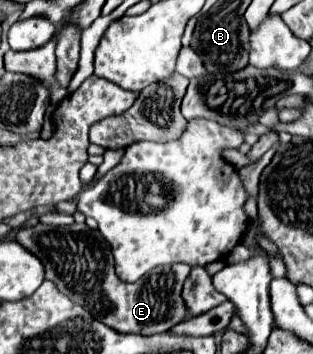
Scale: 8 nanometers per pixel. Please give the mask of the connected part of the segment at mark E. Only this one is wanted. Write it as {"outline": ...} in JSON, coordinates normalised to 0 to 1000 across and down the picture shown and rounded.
{"outline":[[[118,630],[112,641],[61,653],[54,681],[67,681],[105,720],[137,737],[144,782],[169,788],[169,799],[201,833],[214,833],[233,856],[278,867],[291,890],[316,895],[323,912],[348,918],[355,929],[374,929],[380,941],[495,946],[527,941],[559,918],[546,941],[597,952],[655,952],[681,946],[687,935],[712,935],[751,890],[744,862],[719,850],[693,862],[693,873],[668,873],[649,890],[591,901],[604,884],[578,850],[578,805],[610,766],[610,754],[591,743],[495,754],[431,799],[380,794],[348,686],[310,647],[284,647],[272,630],[233,630],[220,641],[157,641]]]}

